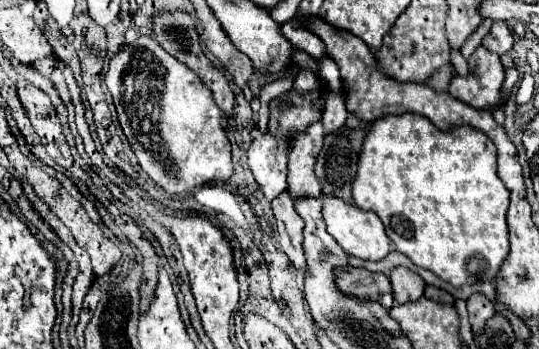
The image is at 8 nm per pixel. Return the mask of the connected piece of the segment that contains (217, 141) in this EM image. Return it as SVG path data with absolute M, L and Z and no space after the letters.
M150 35L138 37L112 55L106 85L142 171L164 191L170 195L188 193L198 185L232 177L230 141L222 129L222 111L214 103L212 91Z

